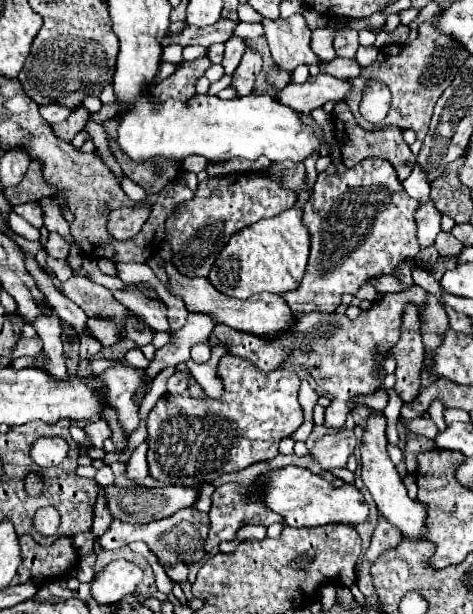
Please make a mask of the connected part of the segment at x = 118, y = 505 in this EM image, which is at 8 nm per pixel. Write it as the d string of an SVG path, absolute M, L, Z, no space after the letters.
M113 462L111 470L115 472L115 486L105 488L107 500L109 500L109 510L111 510L111 518L119 518L123 522L153 522L153 520L161 520L167 518L171 514L175 514L181 508L193 508L195 502L199 500L201 492L197 488L183 488L183 486L163 486L163 488L145 488L139 486L131 480L125 480L121 476L121 472L125 470L123 462Z

